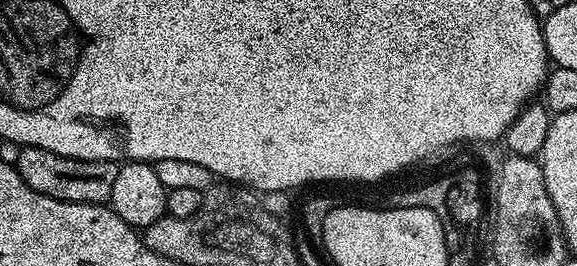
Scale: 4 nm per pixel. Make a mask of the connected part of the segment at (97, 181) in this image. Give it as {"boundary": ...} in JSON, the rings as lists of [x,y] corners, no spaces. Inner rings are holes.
{"boundary":[[[23,147],[16,159],[20,178],[33,192],[48,198],[67,200],[73,204],[109,205],[112,185],[116,183],[119,165],[112,160],[77,160],[71,156],[52,154],[52,150]]]}

